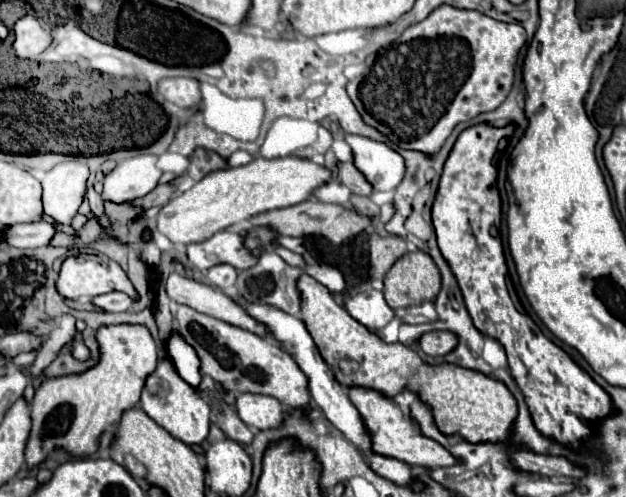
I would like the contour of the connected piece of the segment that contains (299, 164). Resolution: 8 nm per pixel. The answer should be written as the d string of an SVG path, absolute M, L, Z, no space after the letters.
M258 157L242 167L214 171L212 175L206 175L202 181L198 181L192 189L172 195L172 199L164 207L160 207L160 213L156 217L156 231L166 235L172 243L200 243L230 225L252 219L252 215L298 205L328 179L330 171L308 159Z

